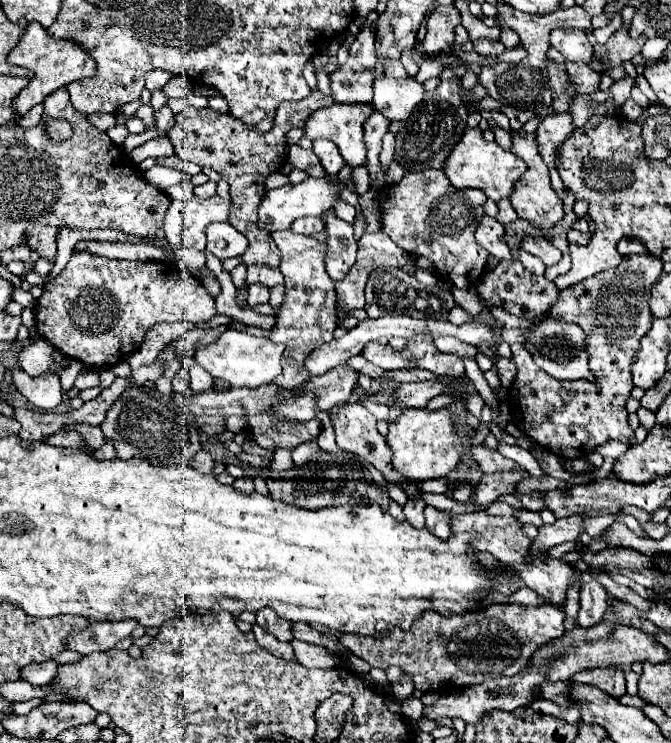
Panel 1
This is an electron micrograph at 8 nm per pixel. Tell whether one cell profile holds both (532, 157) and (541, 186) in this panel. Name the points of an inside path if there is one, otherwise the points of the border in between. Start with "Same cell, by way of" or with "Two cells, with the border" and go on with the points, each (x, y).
Same cell, by way of (542, 172)

